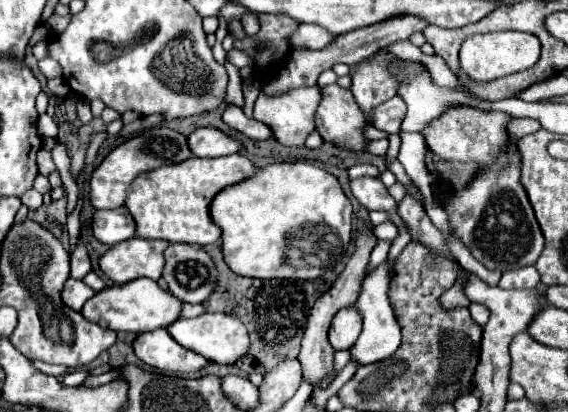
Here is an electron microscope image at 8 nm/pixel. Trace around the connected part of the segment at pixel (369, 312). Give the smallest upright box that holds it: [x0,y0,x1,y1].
[349,260,401,366]

